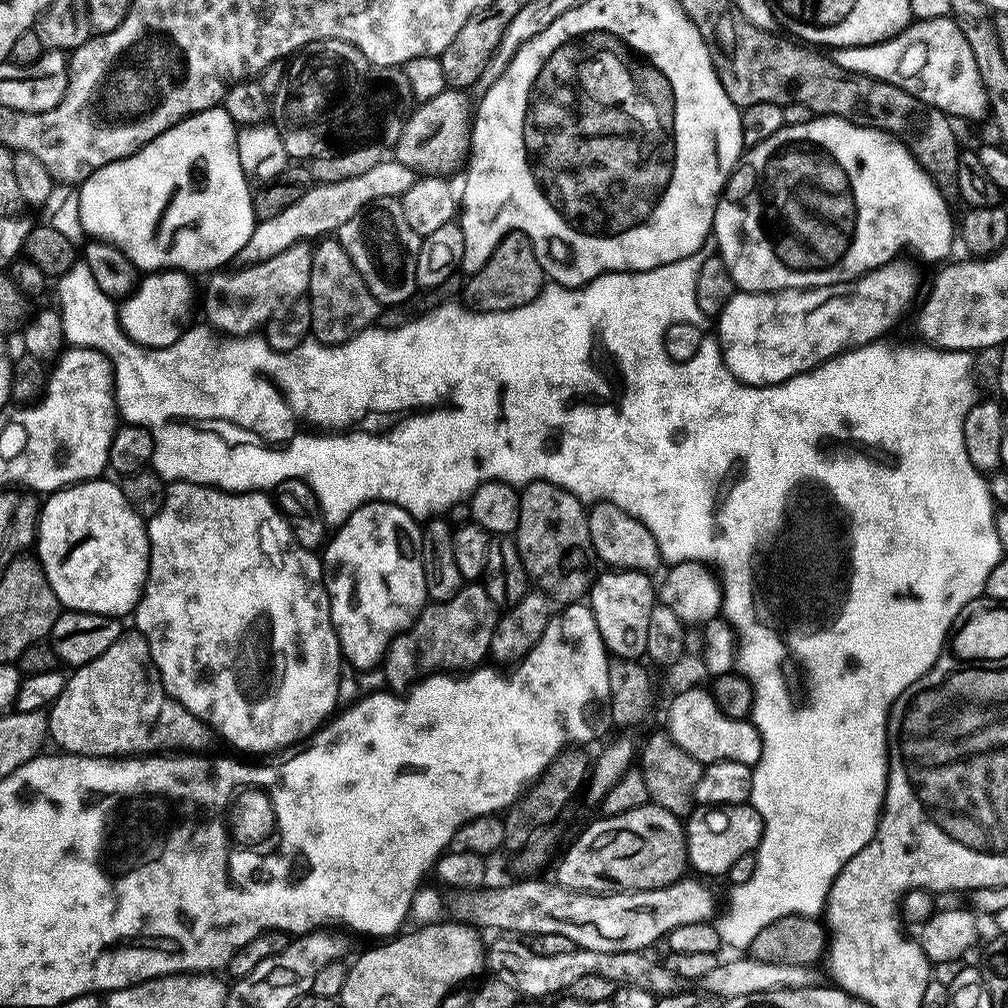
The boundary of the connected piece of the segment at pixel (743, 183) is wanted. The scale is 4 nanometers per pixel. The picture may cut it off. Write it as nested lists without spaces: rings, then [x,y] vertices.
[[[816,116],[805,124],[785,124],[782,130],[778,130],[778,134],[774,134],[774,138],[766,138],[766,142],[747,149],[741,155],[728,178],[728,185],[724,187],[720,200],[716,203],[716,217],[712,223],[714,244],[718,255],[730,270],[730,278],[734,278],[736,287],[741,292],[774,293],[825,288],[831,284],[847,284],[848,281],[857,280],[875,268],[891,265],[895,261],[892,259],[903,248],[917,252],[924,260],[947,261],[951,257],[948,255],[952,252],[952,236],[954,240],[954,216],[952,220],[951,214],[948,213],[948,204],[949,201],[936,189],[935,182],[920,169],[920,163],[909,154],[907,146],[895,136],[879,132],[877,128],[863,128],[861,124],[852,124],[841,116]]]

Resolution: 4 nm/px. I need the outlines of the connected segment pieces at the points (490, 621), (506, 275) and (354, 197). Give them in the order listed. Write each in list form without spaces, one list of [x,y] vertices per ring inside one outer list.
[[[480,582],[465,583],[454,598],[429,603],[420,612],[420,617],[392,640],[382,661],[384,680],[388,683],[385,685],[403,694],[423,677],[477,667],[480,659],[492,651],[497,619],[497,606]]]
[[[508,232],[498,242],[498,246],[486,258],[486,266],[478,270],[467,281],[468,300],[478,312],[509,312],[518,310],[518,306],[526,306],[538,298],[538,294],[546,286],[544,267],[538,262],[538,254],[534,254],[534,246],[530,238],[521,232]]]
[[[366,170],[366,174],[358,174],[358,178],[346,178],[346,182],[309,187],[302,194],[302,198],[286,206],[282,214],[274,214],[274,218],[266,218],[257,223],[254,234],[250,236],[250,242],[242,246],[242,250],[236,255],[235,263],[240,266],[261,264],[274,258],[274,254],[282,254],[282,250],[290,246],[327,237],[346,222],[350,222],[350,218],[354,218],[354,214],[361,212],[367,204],[375,202],[374,194],[374,172],[371,170]]]

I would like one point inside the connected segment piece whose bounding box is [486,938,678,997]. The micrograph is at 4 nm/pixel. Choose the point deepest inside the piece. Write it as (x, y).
(528, 973)

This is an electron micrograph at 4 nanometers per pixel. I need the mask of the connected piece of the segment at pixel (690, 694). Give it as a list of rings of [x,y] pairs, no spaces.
[[[697,686],[677,691],[672,698],[666,731],[674,738],[674,742],[678,742],[678,746],[682,746],[682,750],[686,750],[686,754],[700,761],[701,765],[729,760],[755,766],[760,761],[762,742],[756,725],[747,719],[735,720],[726,715],[707,687]]]

